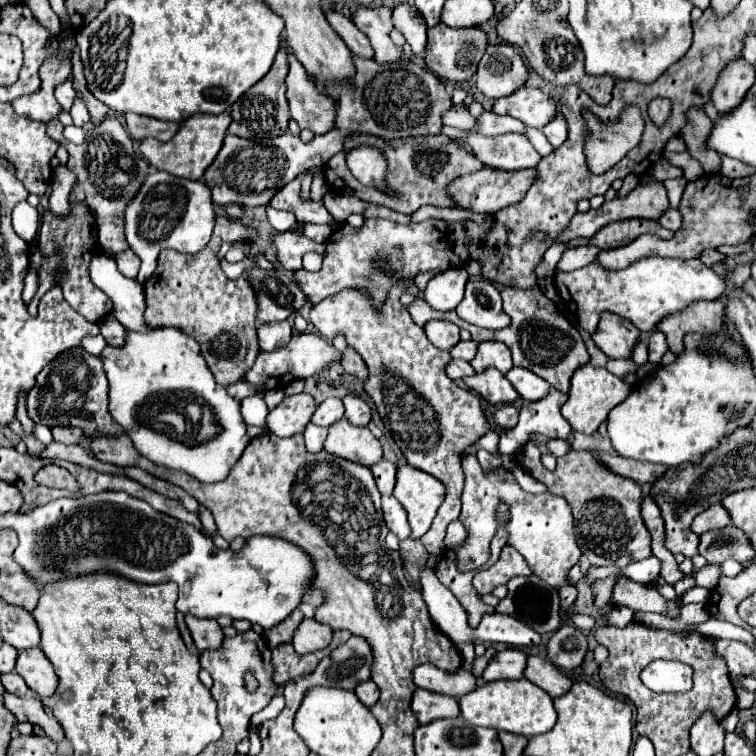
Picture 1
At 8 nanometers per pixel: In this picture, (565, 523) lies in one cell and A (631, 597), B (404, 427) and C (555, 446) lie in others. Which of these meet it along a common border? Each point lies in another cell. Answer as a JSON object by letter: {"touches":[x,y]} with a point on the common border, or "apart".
{"A":"apart","B":{"touches":[463,487]},"C":"apart"}

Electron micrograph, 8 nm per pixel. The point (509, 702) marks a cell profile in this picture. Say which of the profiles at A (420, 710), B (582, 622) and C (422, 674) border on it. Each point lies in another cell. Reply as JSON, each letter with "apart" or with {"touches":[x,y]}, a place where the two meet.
{"A":{"touches":[459,706]},"B":"apart","C":{"touches":[469,692]}}

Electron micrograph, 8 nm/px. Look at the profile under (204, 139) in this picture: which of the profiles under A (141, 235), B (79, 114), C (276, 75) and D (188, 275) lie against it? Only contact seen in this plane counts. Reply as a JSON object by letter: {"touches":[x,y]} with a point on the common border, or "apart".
{"A":{"touches":[177,176]},"B":"apart","C":{"touches":[230,122]},"D":"apart"}

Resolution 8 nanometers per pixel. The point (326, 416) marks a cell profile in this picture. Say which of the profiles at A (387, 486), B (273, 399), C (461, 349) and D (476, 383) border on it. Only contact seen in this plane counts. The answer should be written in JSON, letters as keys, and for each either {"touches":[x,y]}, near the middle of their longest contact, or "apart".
{"A":"apart","B":"apart","C":"apart","D":"apart"}

